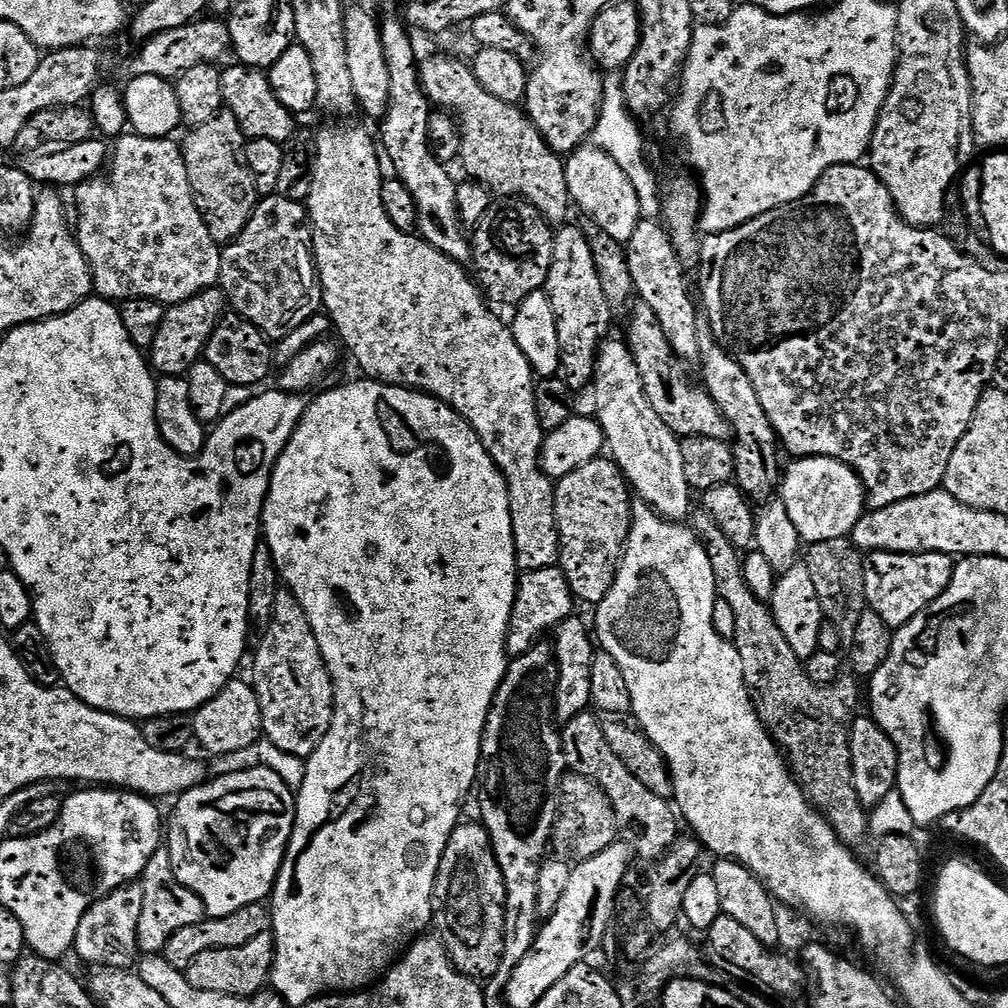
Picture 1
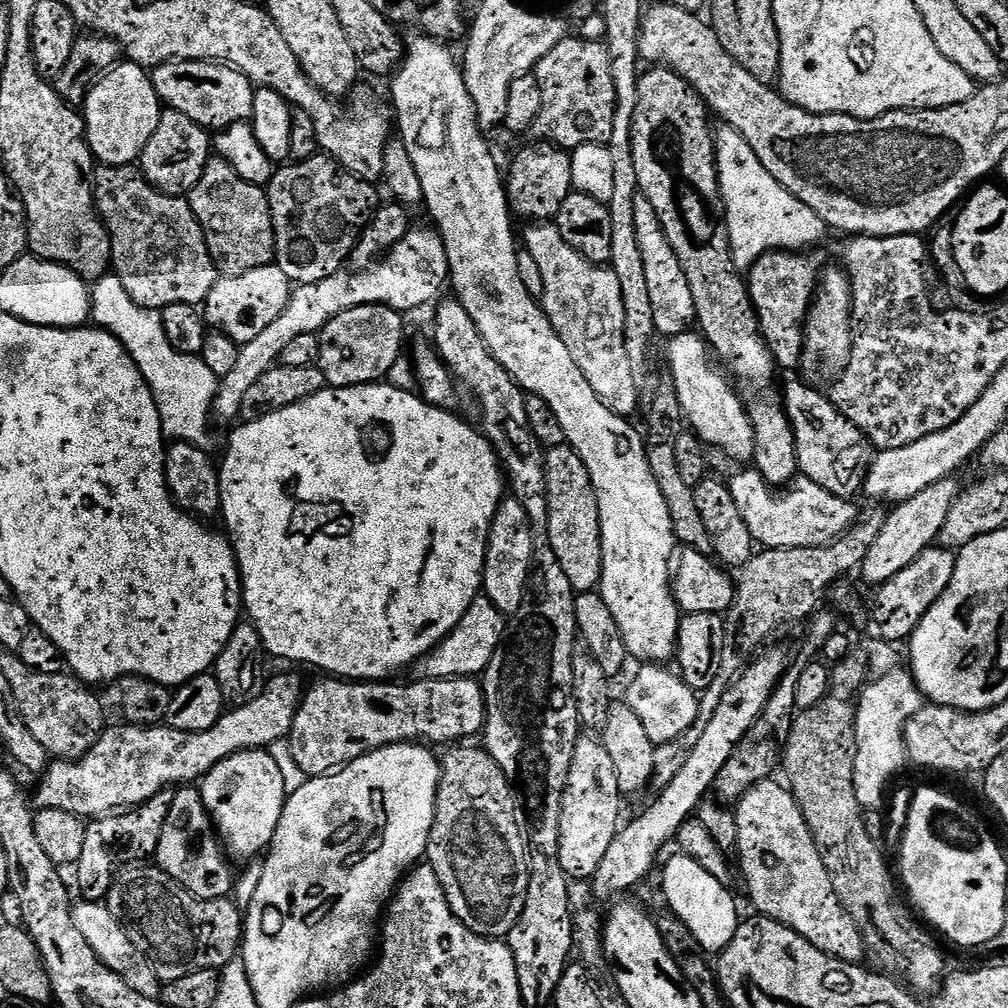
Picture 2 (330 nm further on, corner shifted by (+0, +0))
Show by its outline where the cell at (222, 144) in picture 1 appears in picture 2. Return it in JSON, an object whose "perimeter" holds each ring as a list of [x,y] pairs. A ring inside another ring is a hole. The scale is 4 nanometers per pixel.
{"perimeter":[[[213,155],[202,170],[202,178],[198,178],[198,186],[187,193],[186,199],[202,226],[217,273],[237,276],[275,261],[276,235],[268,193],[261,185],[243,180],[230,162]]]}

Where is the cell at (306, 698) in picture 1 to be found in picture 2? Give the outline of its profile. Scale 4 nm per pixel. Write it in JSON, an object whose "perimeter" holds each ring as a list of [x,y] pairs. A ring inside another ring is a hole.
{"perimeter":[[[459,676],[453,680],[416,680],[412,684],[393,682],[349,682],[343,678],[320,678],[307,685],[294,714],[290,743],[294,762],[302,766],[305,777],[326,776],[350,762],[391,744],[423,742],[428,746],[464,742],[467,736],[479,737],[484,731],[484,690],[476,678]]]}

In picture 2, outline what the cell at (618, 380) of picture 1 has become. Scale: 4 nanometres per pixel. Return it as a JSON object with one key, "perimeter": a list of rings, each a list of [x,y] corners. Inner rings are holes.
{"perimeter":[[[536,222],[525,236],[522,236],[523,247],[532,255],[534,262],[538,262],[538,270],[542,273],[544,295],[542,307],[550,318],[558,338],[566,342],[566,350],[574,354],[574,362],[578,362],[578,370],[586,374],[586,382],[594,386],[596,397],[614,414],[625,418],[635,417],[636,403],[640,396],[636,393],[638,381],[634,370],[630,370],[630,358],[626,358],[626,342],[624,341],[624,327],[626,326],[626,310],[622,306],[622,286],[618,286],[618,274],[614,274],[611,267],[602,264],[592,264],[562,234],[556,229],[555,223]]]}

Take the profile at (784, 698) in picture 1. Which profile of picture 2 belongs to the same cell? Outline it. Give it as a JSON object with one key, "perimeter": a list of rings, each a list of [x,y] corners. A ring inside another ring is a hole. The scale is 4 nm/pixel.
{"perimeter":[[[829,698],[827,700],[823,700],[821,704],[818,706],[814,706],[810,710],[806,710],[805,712],[800,712],[799,715],[793,719],[792,722],[792,729],[790,730],[790,738],[786,742],[786,746],[782,749],[782,772],[785,772],[786,775],[788,775],[788,780],[786,779],[787,787],[790,789],[792,797],[795,798],[795,800],[798,802],[798,806],[802,810],[802,814],[806,818],[806,822],[808,823],[808,829],[810,830],[810,834],[814,838],[814,842],[818,846],[818,850],[822,854],[822,862],[826,866],[826,870],[830,874],[830,882],[834,882],[834,886],[836,887],[836,893],[838,894],[838,898],[842,902],[842,906],[846,906],[846,910],[849,914],[854,918],[854,922],[858,926],[858,930],[860,933],[864,936],[864,947],[867,949],[867,951],[870,953],[870,956],[873,956],[874,959],[877,960],[878,963],[881,964],[879,967],[883,969],[885,973],[891,974],[893,977],[899,978],[909,989],[915,990],[917,993],[920,992],[928,992],[933,988],[933,990],[939,989],[941,987],[942,981],[946,975],[946,969],[944,969],[944,956],[942,953],[939,952],[938,949],[936,949],[936,944],[934,941],[931,940],[930,937],[927,936],[926,933],[923,932],[922,929],[919,928],[918,925],[915,924],[912,920],[907,920],[906,917],[903,916],[904,908],[902,905],[900,905],[900,900],[898,897],[896,897],[896,884],[897,881],[894,879],[892,881],[892,876],[890,873],[888,873],[888,864],[886,861],[884,861],[884,856],[882,853],[880,853],[880,847],[881,845],[877,843],[877,841],[874,841],[870,838],[870,834],[866,834],[866,826],[864,825],[864,812],[861,809],[860,803],[858,802],[858,798],[854,794],[854,758],[856,757],[856,710],[855,707],[851,703],[847,704],[844,700],[835,700],[835,698]]]}

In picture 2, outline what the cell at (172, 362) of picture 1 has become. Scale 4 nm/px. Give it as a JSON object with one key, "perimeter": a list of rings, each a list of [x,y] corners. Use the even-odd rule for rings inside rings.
{"perimeter":[[[275,262],[258,266],[258,270],[246,270],[237,276],[221,275],[214,282],[210,294],[204,299],[202,311],[209,329],[228,336],[237,345],[250,342],[266,326],[271,326],[286,310],[286,302],[292,297],[293,283],[282,274]]]}

